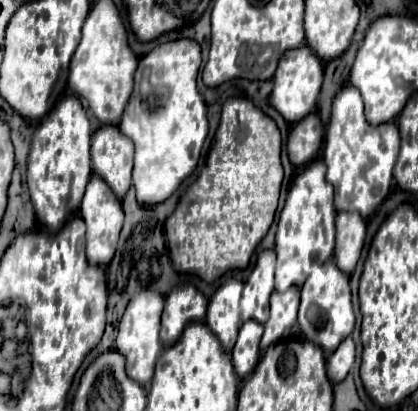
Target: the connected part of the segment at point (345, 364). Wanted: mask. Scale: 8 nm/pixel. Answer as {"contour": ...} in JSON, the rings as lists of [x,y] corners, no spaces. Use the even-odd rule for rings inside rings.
{"contour":[[[346,337],[338,345],[338,349],[328,355],[326,367],[328,367],[328,377],[332,381],[342,381],[348,375],[348,371],[354,365],[354,353],[356,353],[356,345],[354,345],[352,337]]]}

